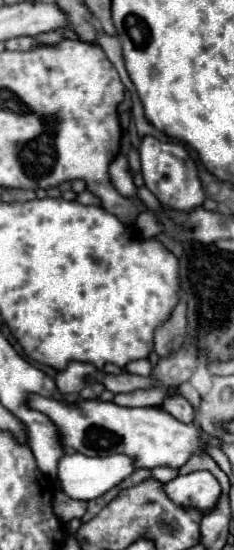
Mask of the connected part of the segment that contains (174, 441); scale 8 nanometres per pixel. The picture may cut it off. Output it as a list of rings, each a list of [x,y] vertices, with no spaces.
[[[29,394],[27,404],[29,408],[49,416],[49,420],[59,430],[61,446],[65,450],[75,450],[85,456],[125,454],[133,458],[135,468],[181,468],[189,460],[189,456],[209,440],[197,424],[183,424],[159,406],[123,408],[113,402],[103,402],[99,398],[81,402],[61,402],[39,394]]]

